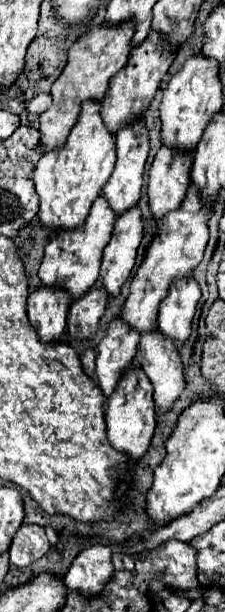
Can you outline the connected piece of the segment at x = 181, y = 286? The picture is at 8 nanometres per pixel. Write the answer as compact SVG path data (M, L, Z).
M189 277L183 281L175 281L175 285L171 285L169 289L169 295L161 303L157 319L159 331L177 347L187 343L191 337L191 325L199 297L199 285L193 277Z

